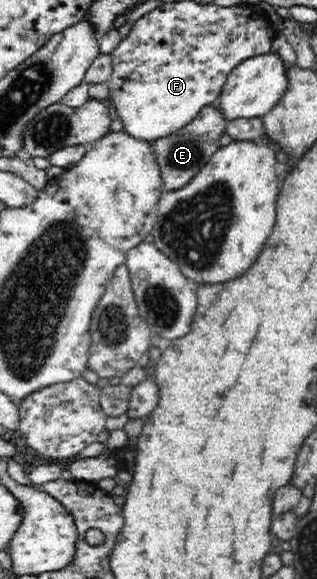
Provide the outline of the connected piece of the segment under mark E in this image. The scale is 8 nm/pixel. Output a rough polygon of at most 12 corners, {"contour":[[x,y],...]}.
{"contour":[[202,108],[153,142],[164,192],[190,184],[217,152],[227,120]]}

